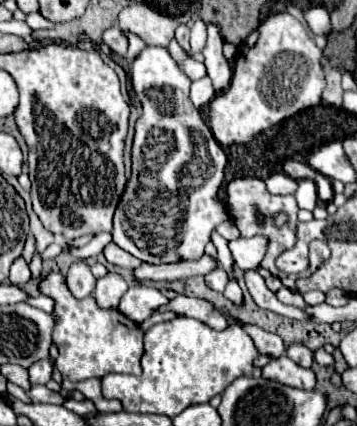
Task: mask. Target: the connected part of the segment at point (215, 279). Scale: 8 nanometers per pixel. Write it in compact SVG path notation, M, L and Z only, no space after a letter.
M217 267L217 269L209 271L209 273L205 275L205 283L207 283L207 287L211 287L211 289L215 289L215 291L223 291L225 285L229 283L227 271L225 271L223 267Z

